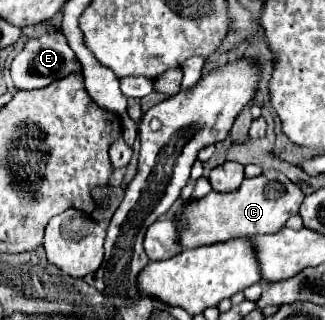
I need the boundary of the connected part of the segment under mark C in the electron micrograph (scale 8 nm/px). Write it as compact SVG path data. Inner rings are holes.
M272 169L262 171L254 179L244 179L240 189L234 193L212 191L204 199L184 207L182 221L186 221L186 229L180 231L180 243L184 249L194 249L238 237L252 237L256 233L276 233L284 227L288 217L298 213L302 201L304 193L290 179Z

